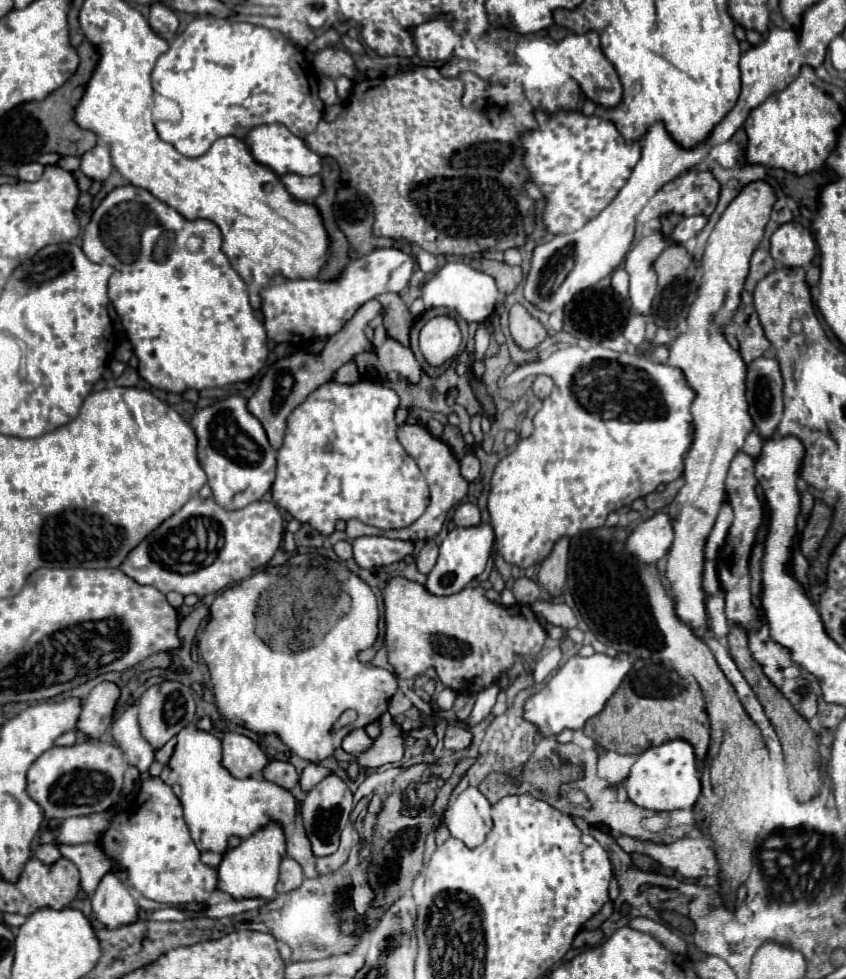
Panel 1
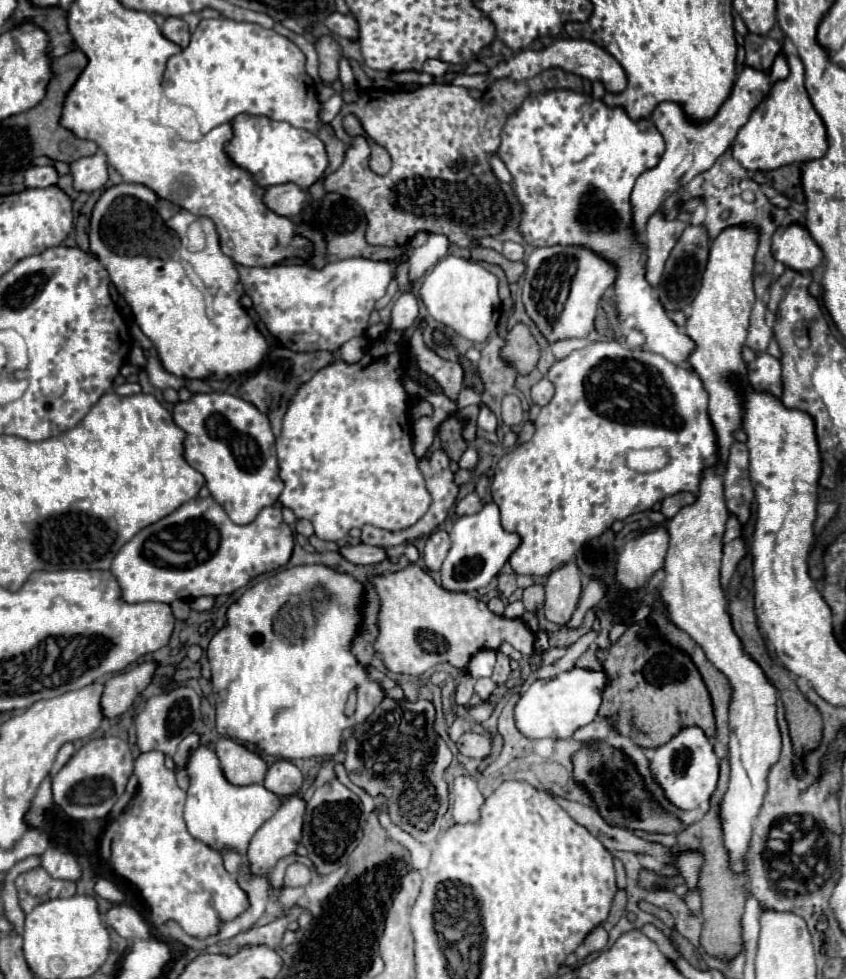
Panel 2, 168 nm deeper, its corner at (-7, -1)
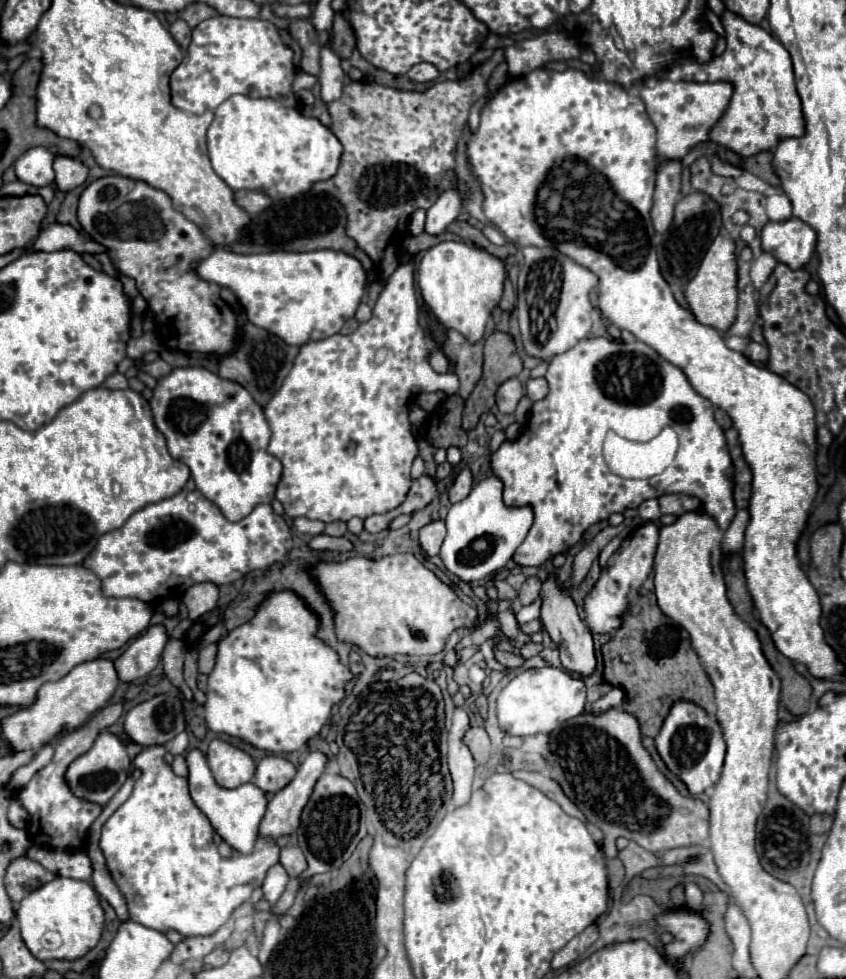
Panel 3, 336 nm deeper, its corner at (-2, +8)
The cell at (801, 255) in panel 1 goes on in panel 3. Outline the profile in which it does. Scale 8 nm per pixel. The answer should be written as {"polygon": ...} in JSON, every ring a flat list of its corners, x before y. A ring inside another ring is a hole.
{"polygon":[[796,217,780,223,776,221,766,223,760,239,762,249,766,253,774,255,778,261,794,269,804,267,816,249,814,229]]}

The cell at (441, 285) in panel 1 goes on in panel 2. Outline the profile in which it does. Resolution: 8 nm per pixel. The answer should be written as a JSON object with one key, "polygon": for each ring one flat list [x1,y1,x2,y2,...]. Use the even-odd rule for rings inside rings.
{"polygon":[[445,256,435,264,433,270,423,276,419,294,429,314,437,322,453,328,459,336,471,342,485,342,487,336,497,328,497,320,501,314,501,300,497,296,497,276,477,262,457,256]]}

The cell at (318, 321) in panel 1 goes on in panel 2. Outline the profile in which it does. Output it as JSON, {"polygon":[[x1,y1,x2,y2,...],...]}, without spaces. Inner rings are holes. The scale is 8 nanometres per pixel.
{"polygon":[[363,258,329,262,321,270,289,264,277,264,271,268,235,266,243,290,251,296,253,308,269,334,295,352,337,352,353,336,365,334,375,302,385,294,395,276,395,264]]}

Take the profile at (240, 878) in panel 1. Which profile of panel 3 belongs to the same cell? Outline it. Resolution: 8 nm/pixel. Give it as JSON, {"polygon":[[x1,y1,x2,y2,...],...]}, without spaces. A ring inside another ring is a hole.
{"polygon":[[310,753,304,759,304,763,298,767,296,777,270,799,266,815,260,823,260,837,278,839,284,835,292,835,298,829,300,813,324,767,326,757,322,753]]}

